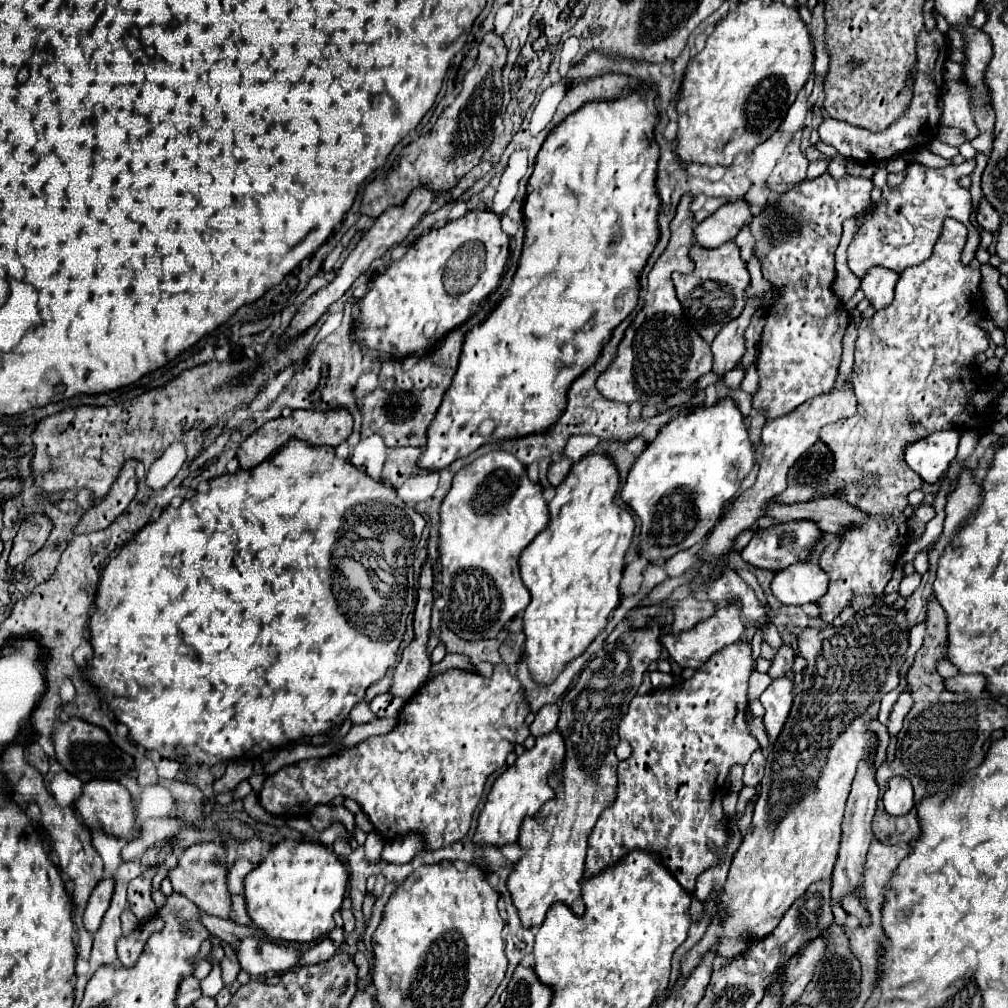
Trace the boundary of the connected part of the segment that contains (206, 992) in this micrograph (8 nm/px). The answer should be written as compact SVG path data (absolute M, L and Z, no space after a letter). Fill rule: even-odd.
M214 964L211 973L205 979L200 981L203 996L214 998L224 987L221 974L220 965Z

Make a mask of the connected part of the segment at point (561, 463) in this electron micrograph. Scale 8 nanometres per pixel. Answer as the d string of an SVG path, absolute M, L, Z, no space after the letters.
M563 455L559 461L553 461L553 463L549 465L549 473L547 473L549 483L551 483L553 487L557 487L557 485L565 479L565 475L569 473L569 467L571 467L571 459L569 459L567 455Z

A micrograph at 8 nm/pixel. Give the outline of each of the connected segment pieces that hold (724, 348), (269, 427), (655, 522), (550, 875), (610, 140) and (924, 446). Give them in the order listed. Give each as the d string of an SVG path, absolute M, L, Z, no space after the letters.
M749 297L745 303L745 309L741 311L739 317L735 317L733 321L729 321L719 335L715 337L715 341L711 343L711 351L715 357L715 371L723 377L725 371L733 369L741 357L745 355L747 347L745 347L745 329L753 317L753 313L759 309L761 299L759 297Z
M333 407L329 411L313 411L313 409L295 409L289 417L277 417L267 421L263 427L259 427L255 433L251 433L239 447L237 459L241 463L241 469L251 469L259 463L263 463L269 455L273 455L279 447L283 447L289 439L303 439L311 445L331 445L337 447L341 441L345 441L353 431L353 417L345 407Z
M731 397L719 399L715 405L693 407L685 417L681 411L639 455L621 491L623 501L629 503L643 521L639 551L653 563L657 559L669 559L677 551L699 543L719 523L723 505L737 493L741 481L753 469L755 461L755 447L747 435L745 417Z
M665 613L643 631L623 633L617 643L605 647L605 655L593 659L581 671L579 679L561 701L561 719L557 727L563 733L567 747L563 765L563 805L551 823L539 823L535 819L523 821L519 831L523 855L515 863L507 881L513 905L517 907L525 927L543 923L545 913L557 901L567 903L571 909L579 911L577 915L583 915L583 903L573 901L581 897L579 883L585 873L585 851L591 829L595 827L601 811L611 807L617 795L617 727L627 715L629 701L637 695L643 671L647 671L649 663L657 661L661 653L659 627L671 621L671 613Z
M627 87L627 93L619 97L619 101L591 101L591 105L583 105L579 113L571 113L563 125L557 125L545 139L537 161L533 175L529 177L527 183L527 199L525 199L525 245L523 253L519 259L519 269L513 277L511 287L507 289L503 301L497 305L497 309L483 321L477 331L475 327L467 333L461 359L459 359L459 369L453 377L451 387L447 389L443 403L435 415L435 421L429 425L427 431L427 447L419 457L419 467L431 469L431 471L441 471L453 461L467 457L473 453L477 447L489 441L501 441L509 437L523 437L531 433L543 433L547 431L563 413L565 409L565 395L569 385L579 377L587 365L591 365L603 347L603 343L611 337L611 331L635 309L637 305L637 295L639 295L639 273L643 271L651 251L655 249L659 241L659 225L657 225L657 215L659 215L659 193L655 189L655 173L657 173L657 163L659 163L659 145L655 141L655 125L659 123L659 111L655 107L655 97L657 97L657 87L643 89L631 89Z
M955 429L931 433L905 451L905 461L925 483L937 483L955 459L959 439L961 433Z

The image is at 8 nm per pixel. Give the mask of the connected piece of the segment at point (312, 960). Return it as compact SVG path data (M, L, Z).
M323 937L317 945L313 945L311 949L307 949L305 953L299 955L299 965L317 965L317 963L331 959L335 953L337 953L335 943L327 937Z

